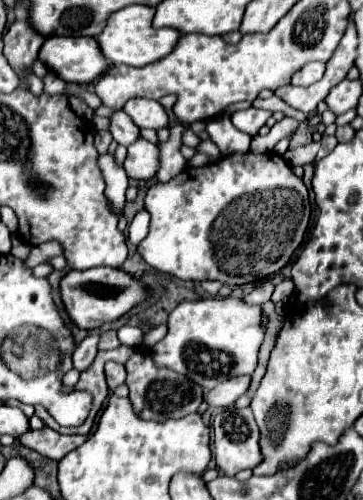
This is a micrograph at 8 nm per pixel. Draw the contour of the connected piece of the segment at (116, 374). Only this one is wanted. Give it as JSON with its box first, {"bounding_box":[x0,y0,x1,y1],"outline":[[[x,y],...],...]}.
{"bounding_box":[106,362,126,390],"outline":[[[106,362],[106,380],[108,380],[108,388],[110,390],[120,386],[126,380],[124,366],[118,364],[118,362]]]}

